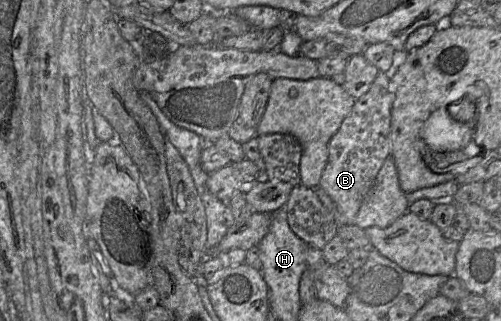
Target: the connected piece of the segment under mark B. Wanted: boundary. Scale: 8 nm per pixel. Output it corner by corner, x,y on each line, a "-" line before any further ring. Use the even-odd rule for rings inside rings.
379,72
370,89
356,100
328,147
328,161
318,187
335,203
339,223
355,224
358,211
384,161
391,155
391,112
394,100
390,73

